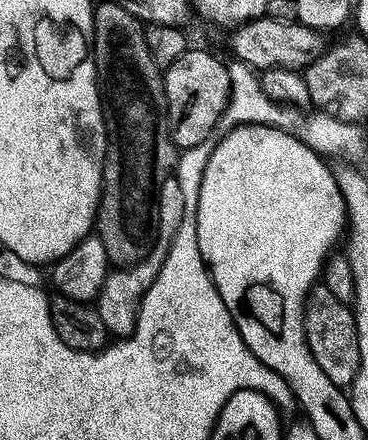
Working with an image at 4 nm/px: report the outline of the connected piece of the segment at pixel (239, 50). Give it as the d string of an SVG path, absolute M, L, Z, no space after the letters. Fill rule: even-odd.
M263 16L254 18L250 22L243 22L233 31L230 46L234 49L233 57L237 61L245 62L255 71L261 72L268 68L280 68L301 71L311 66L327 49L323 35L319 31L303 26L297 20L281 22L278 18Z

